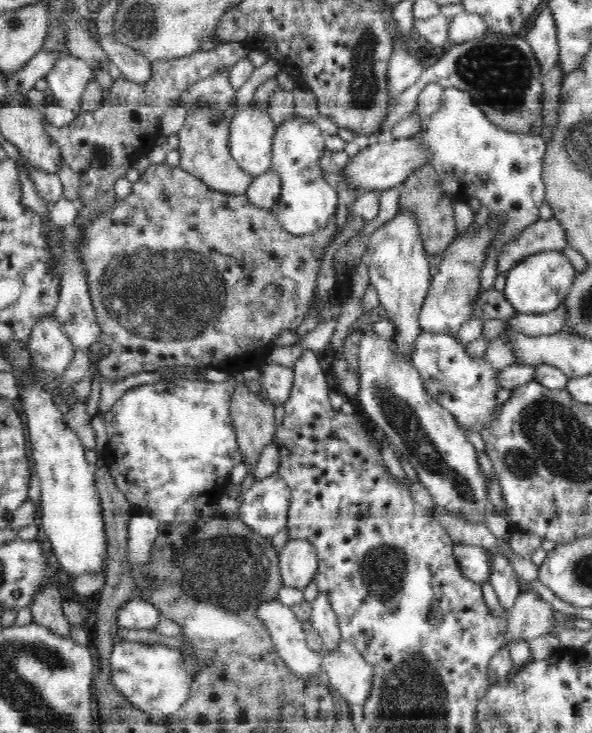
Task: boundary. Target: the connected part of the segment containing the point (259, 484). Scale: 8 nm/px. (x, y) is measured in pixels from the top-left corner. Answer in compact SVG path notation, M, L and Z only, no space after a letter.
M276 472L268 479L255 480L245 492L237 518L256 534L272 539L287 526L292 494L286 481Z

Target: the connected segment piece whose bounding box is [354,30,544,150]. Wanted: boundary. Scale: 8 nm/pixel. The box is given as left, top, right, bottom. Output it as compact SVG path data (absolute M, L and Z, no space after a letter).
M488 30L478 39L452 45L435 64L424 70L411 88L396 98L397 104L390 107L387 119L377 131L376 136L356 135L354 140L358 144L358 150L361 150L380 139L388 138L391 129L416 109L419 93L426 84L430 83L438 83L444 88L457 88L457 90L468 92L472 102L482 110L488 120L508 132L538 136L542 130L544 109L542 75L534 51L525 38L502 36L500 33Z

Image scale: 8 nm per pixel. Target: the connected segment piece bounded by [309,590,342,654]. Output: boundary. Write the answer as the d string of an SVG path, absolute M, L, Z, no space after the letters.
M318 590L316 599L311 604L311 615L309 620L312 623L312 629L317 632L323 640L324 652L330 654L340 646L342 633L339 627L339 620L330 601L325 594Z

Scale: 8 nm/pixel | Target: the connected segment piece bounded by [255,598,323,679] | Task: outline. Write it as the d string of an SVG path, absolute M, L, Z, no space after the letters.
M278 598L267 600L257 608L255 612L260 622L268 628L269 635L275 644L278 656L286 663L286 666L302 678L314 677L319 679L318 674L322 668L323 653L309 649L306 642L306 632L302 629L302 623L295 617L291 607L282 604Z

